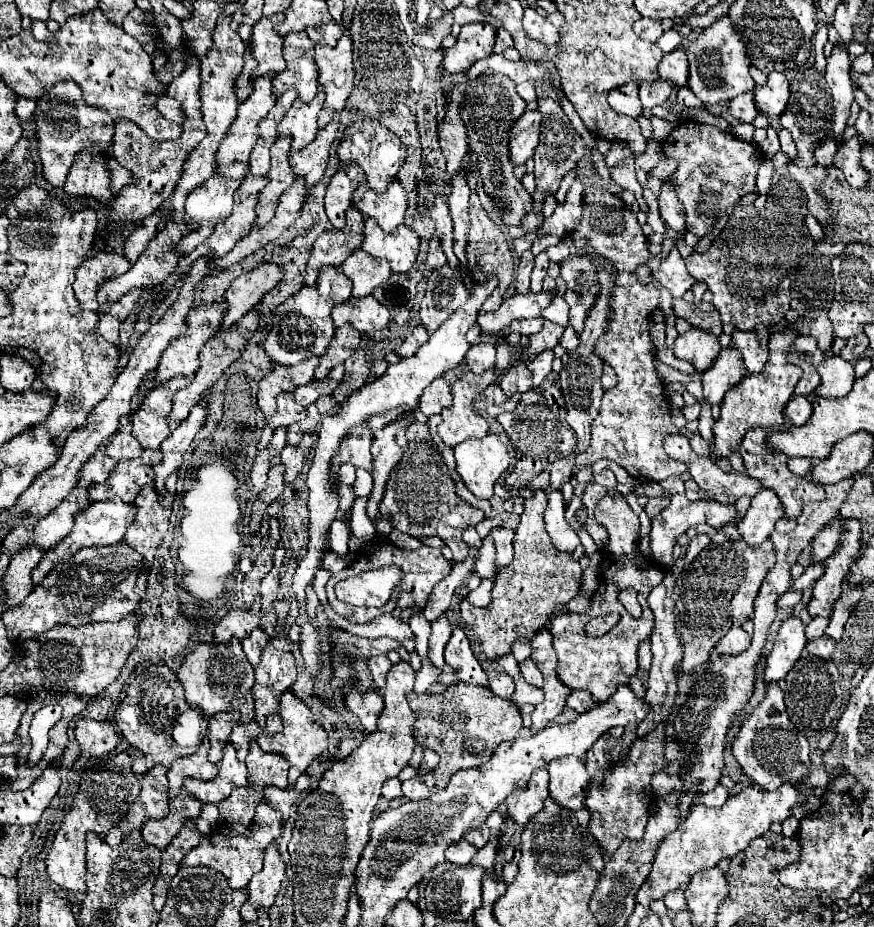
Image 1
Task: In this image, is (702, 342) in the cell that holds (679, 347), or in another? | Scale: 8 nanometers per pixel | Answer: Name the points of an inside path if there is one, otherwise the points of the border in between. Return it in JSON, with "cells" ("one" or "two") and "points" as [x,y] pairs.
{"cells":"one","points":[[690,349]]}

